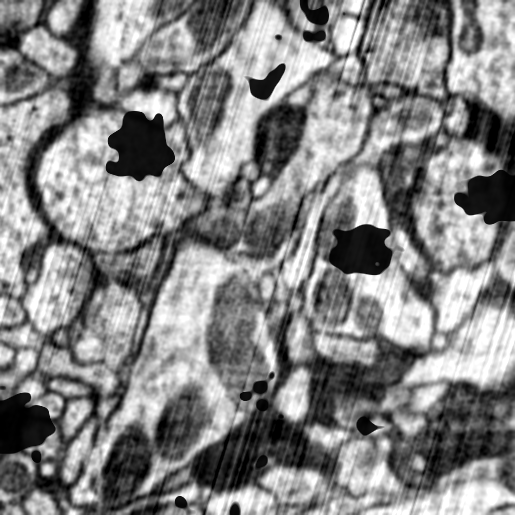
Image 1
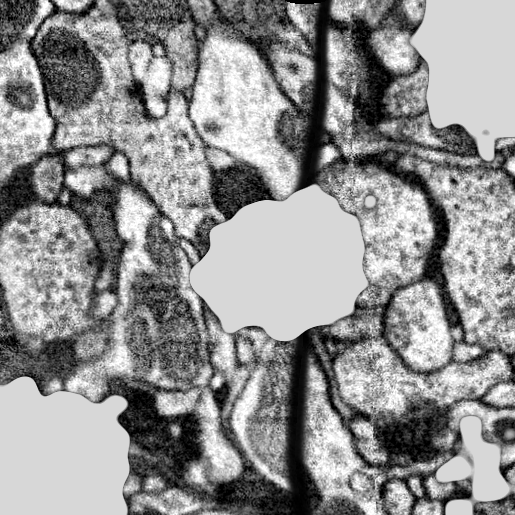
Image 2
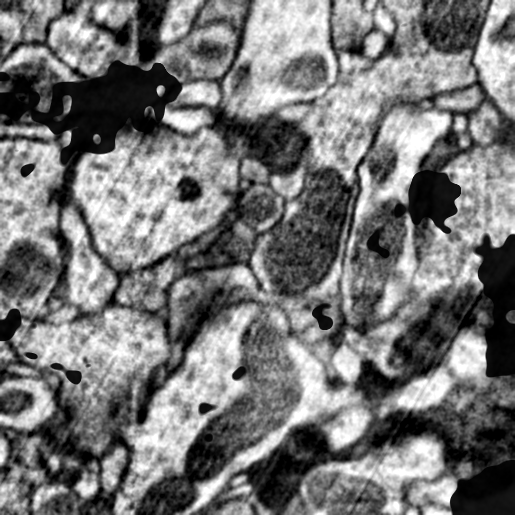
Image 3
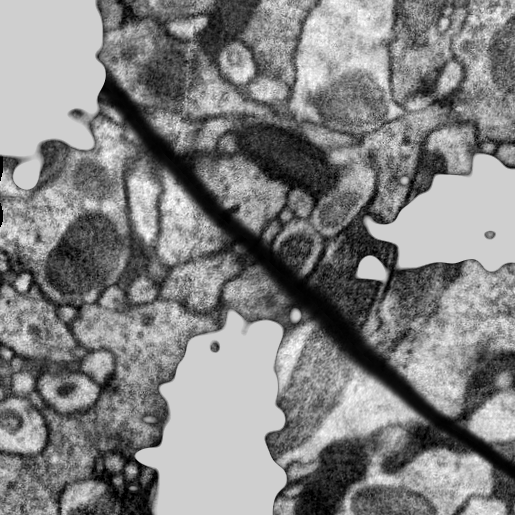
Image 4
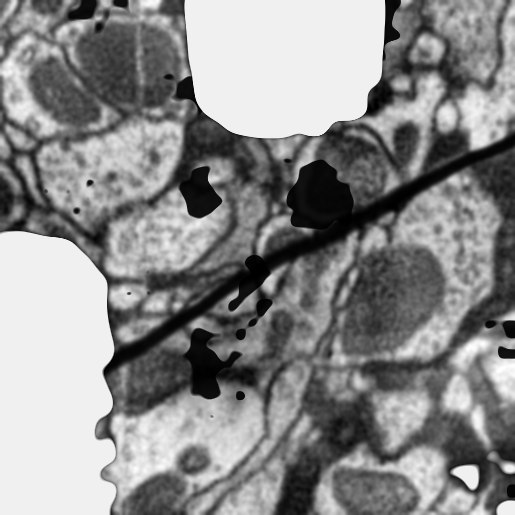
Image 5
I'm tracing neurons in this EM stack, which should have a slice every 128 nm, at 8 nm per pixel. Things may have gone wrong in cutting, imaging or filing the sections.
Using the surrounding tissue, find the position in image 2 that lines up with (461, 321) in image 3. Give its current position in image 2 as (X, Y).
(73, 381)

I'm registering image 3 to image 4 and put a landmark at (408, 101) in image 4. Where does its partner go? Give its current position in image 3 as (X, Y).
(354, 66)

